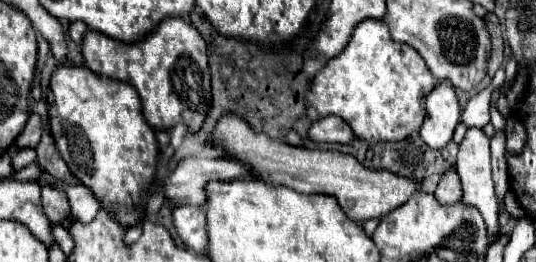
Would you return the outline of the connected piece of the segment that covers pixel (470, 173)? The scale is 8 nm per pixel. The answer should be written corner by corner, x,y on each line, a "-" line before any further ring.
470,128
460,142
458,148
458,160
456,170
460,174
462,186
464,186
464,200
466,204
474,204
478,210
484,210
484,220
488,226
490,236
500,234
500,222
498,222
498,198
492,182
492,166
490,166
490,136
482,128

